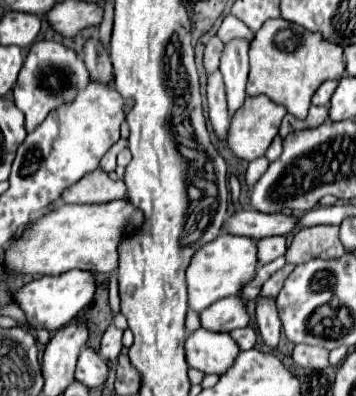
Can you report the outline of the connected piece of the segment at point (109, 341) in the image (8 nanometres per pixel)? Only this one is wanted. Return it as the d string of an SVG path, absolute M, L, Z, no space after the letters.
M110 325L106 329L106 333L102 335L100 357L106 361L114 361L120 355L120 349L122 349L122 331L116 329L114 325Z

